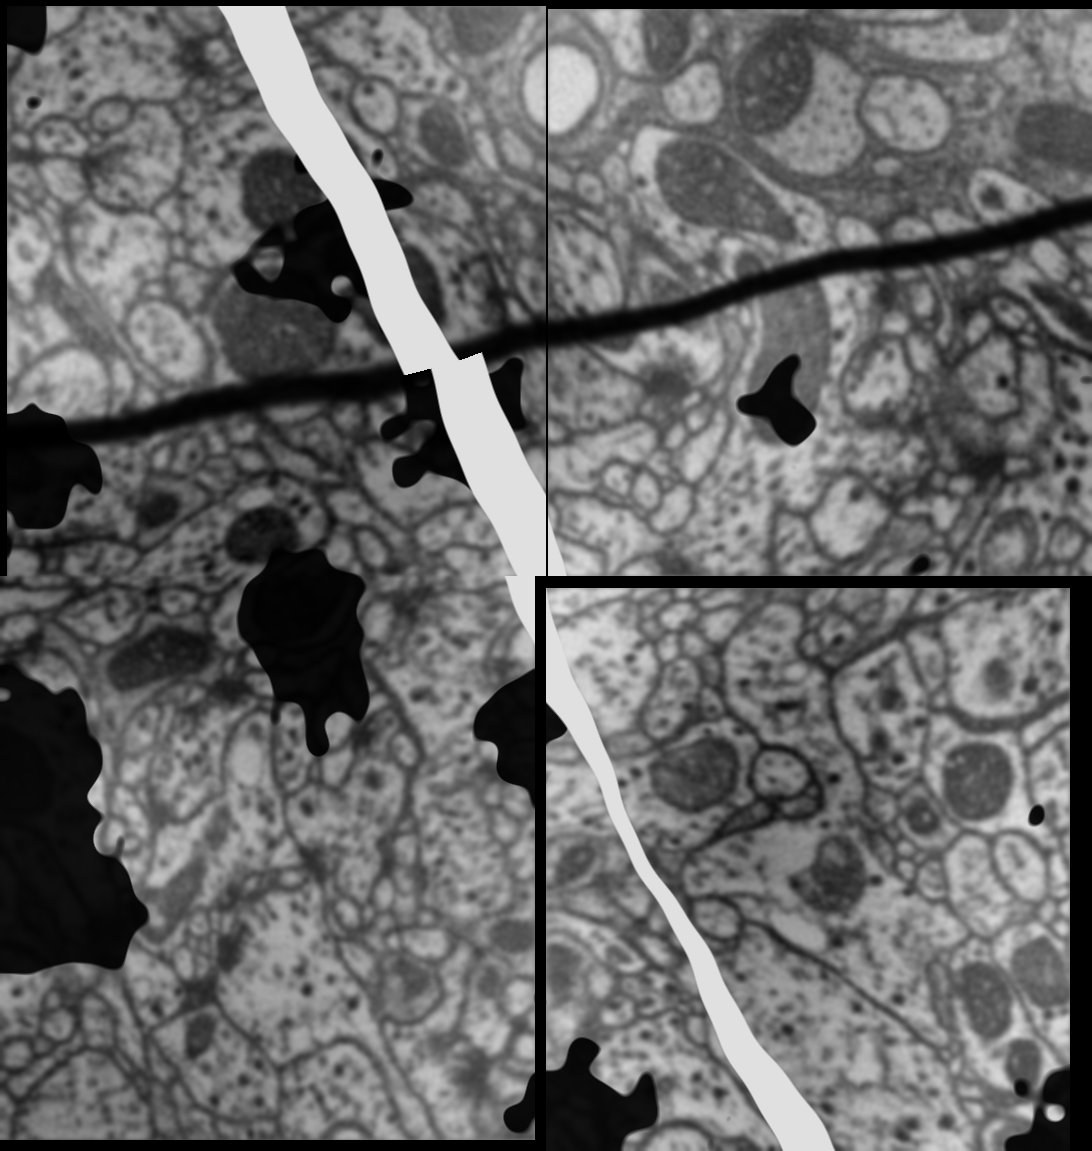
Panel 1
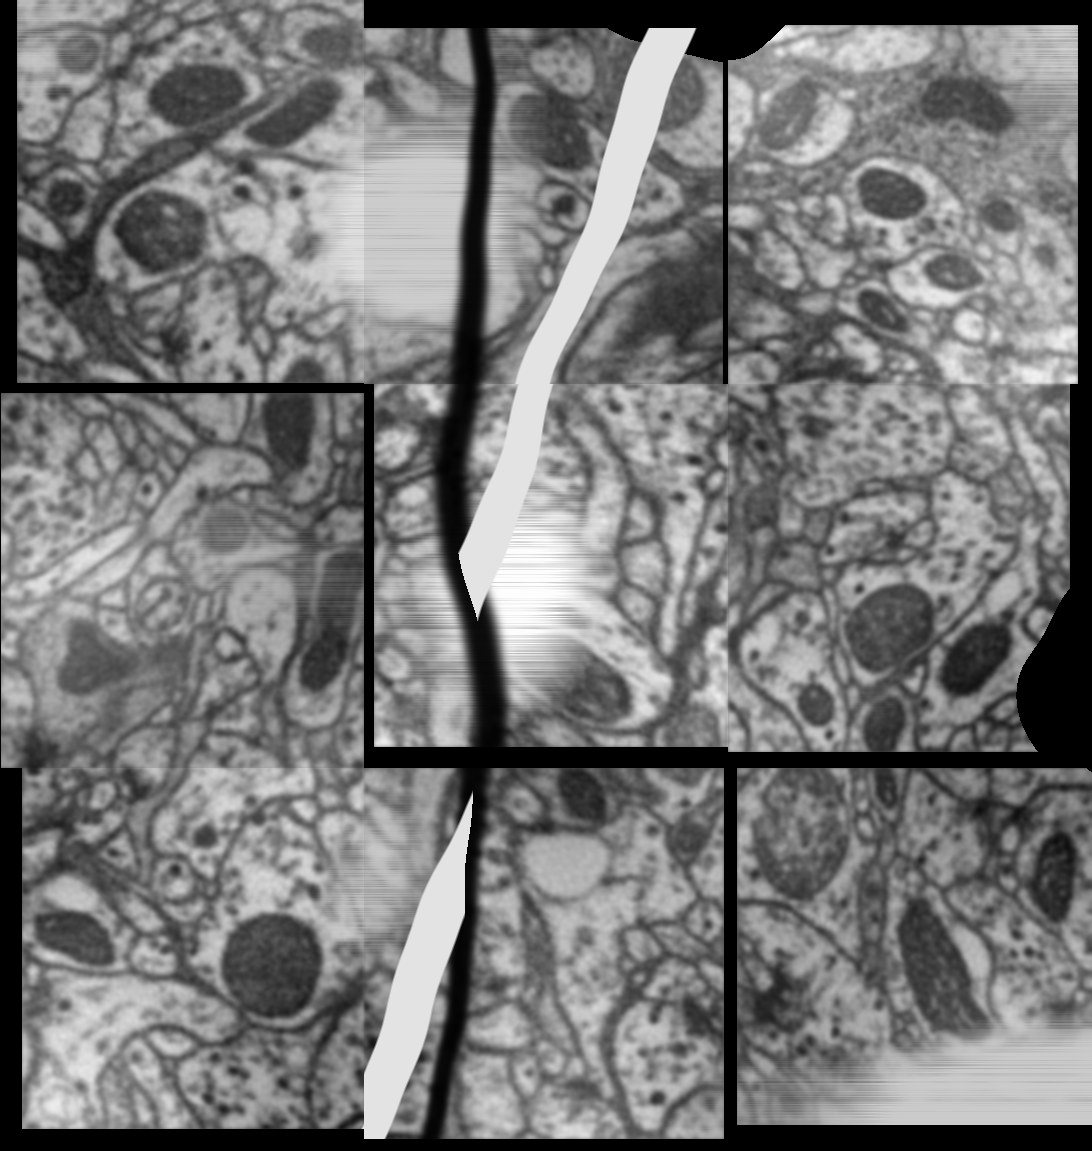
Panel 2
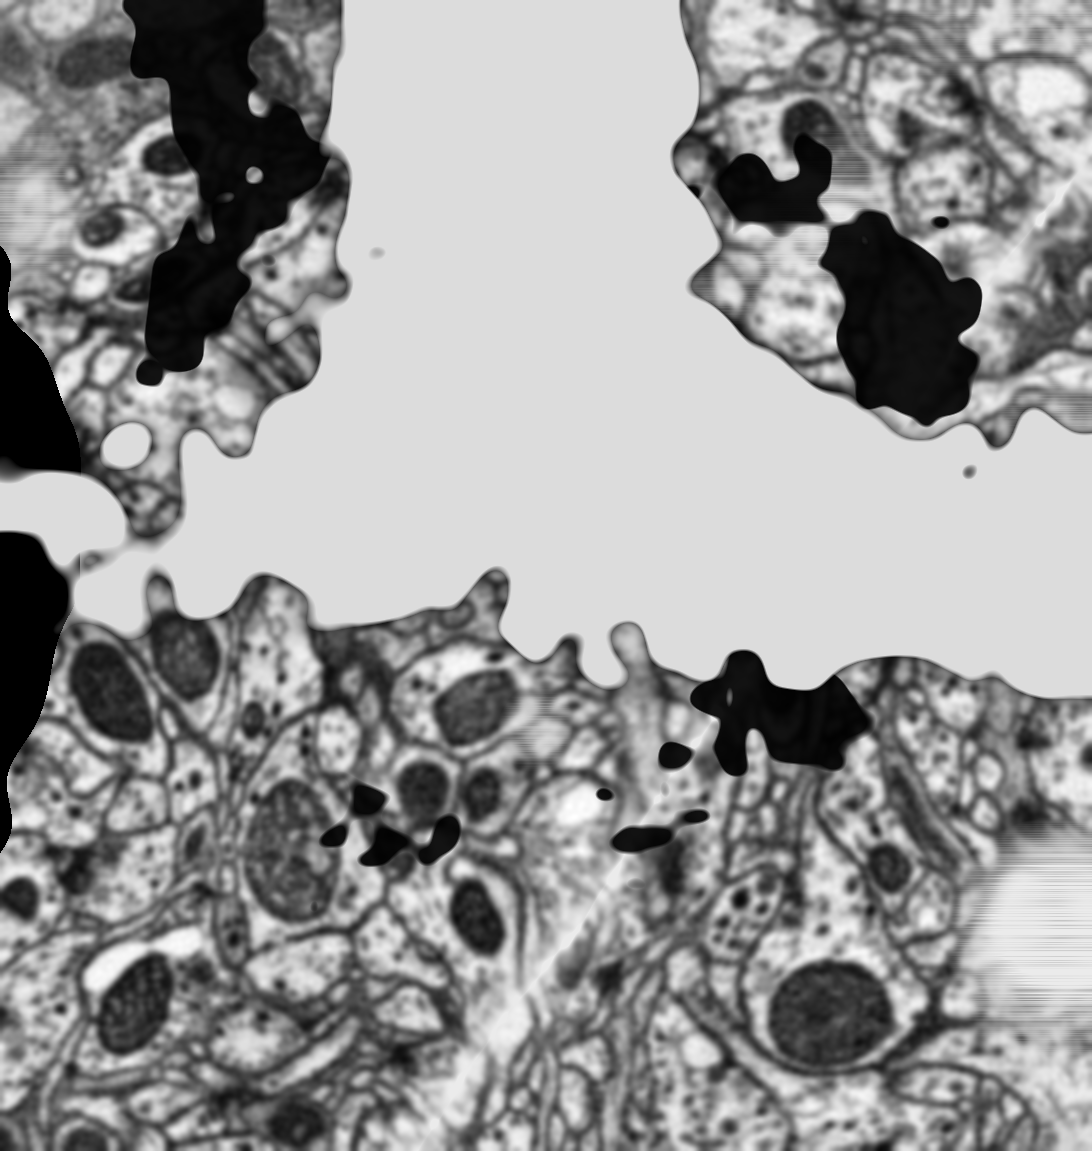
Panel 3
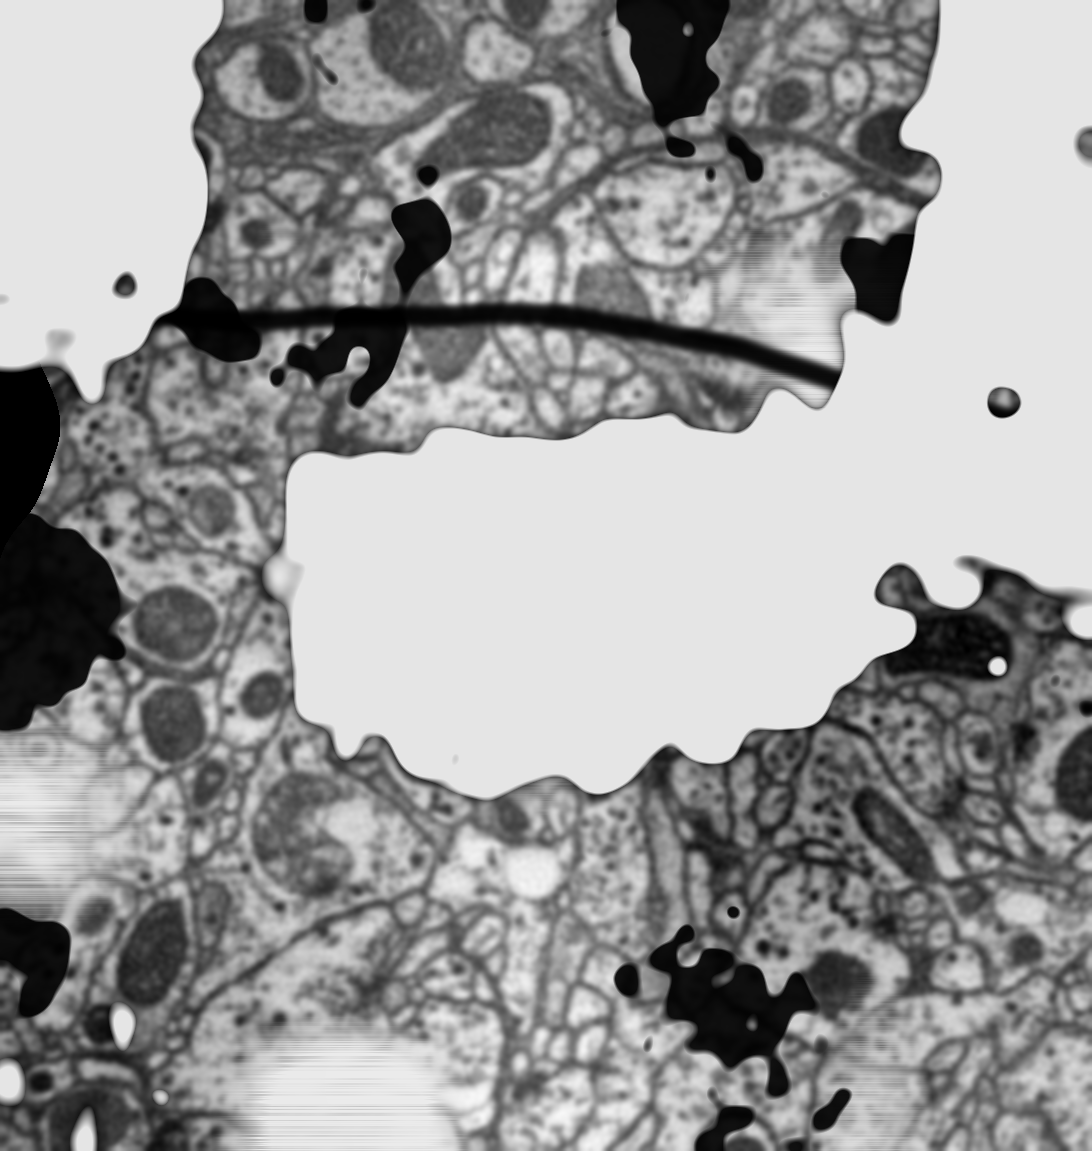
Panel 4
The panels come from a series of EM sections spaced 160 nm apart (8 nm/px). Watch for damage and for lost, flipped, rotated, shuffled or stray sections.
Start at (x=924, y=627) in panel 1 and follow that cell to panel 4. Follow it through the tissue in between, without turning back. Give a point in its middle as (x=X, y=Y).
(x=242, y=603)

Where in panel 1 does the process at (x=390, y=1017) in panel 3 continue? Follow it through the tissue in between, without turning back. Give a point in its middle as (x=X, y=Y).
(x=654, y=989)

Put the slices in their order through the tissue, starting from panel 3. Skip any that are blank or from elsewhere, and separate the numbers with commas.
3, 2, 4, 1

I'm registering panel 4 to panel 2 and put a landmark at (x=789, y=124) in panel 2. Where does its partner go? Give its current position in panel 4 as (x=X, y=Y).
(x=275, y=77)

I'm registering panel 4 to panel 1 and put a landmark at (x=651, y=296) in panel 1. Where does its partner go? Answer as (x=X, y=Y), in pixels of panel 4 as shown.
(x=577, y=228)

